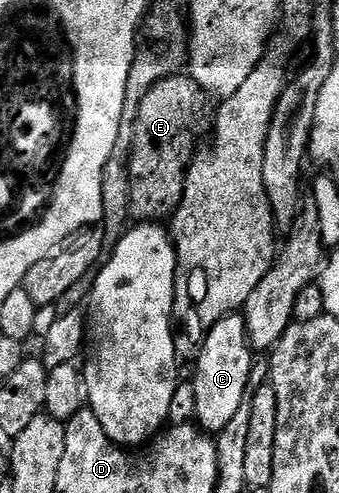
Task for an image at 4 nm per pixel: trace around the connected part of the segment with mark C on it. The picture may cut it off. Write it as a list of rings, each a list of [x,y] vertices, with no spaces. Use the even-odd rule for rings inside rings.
[[[242,316],[223,317],[207,332],[198,350],[199,362],[195,365],[195,416],[200,429],[211,435],[218,435],[233,420],[233,415],[248,396],[253,368],[253,350],[247,339],[247,324]]]

